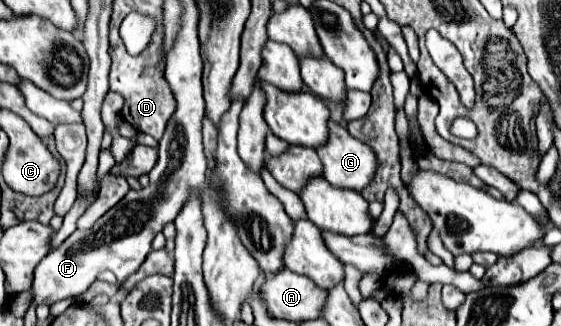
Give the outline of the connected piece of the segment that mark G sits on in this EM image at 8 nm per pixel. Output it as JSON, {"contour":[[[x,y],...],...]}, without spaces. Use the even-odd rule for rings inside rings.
{"contour":[[[328,121],[328,139],[324,145],[320,145],[316,149],[322,165],[324,165],[324,179],[336,187],[346,187],[346,189],[354,189],[354,191],[360,191],[364,189],[370,181],[372,181],[372,171],[376,169],[376,157],[372,153],[372,149],[354,139],[346,127],[334,123],[334,121]]]}

